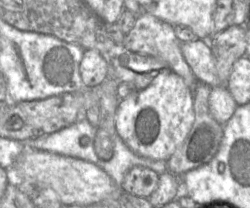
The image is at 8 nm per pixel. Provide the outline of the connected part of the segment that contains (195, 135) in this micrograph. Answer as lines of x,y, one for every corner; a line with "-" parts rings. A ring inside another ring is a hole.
196,82
193,90
195,119
183,143
167,159
167,170
183,176
212,160
223,139
224,125
218,123
210,113
208,99
211,87

